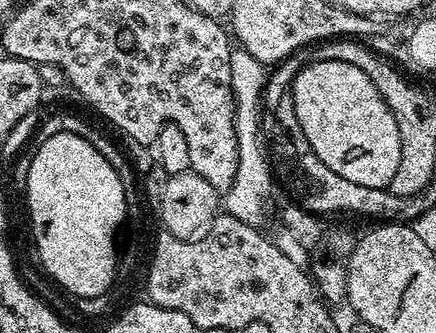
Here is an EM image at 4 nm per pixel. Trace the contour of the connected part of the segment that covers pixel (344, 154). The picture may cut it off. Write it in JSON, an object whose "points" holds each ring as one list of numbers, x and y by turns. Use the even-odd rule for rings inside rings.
{"points":[[342,61,311,62,301,68,291,80,290,94,294,101,294,113,298,117,299,134,304,135,307,150,312,151,322,165,326,165,338,177,354,181,354,185,366,185,373,189,387,188,388,182,398,170,398,157,402,157,402,141,398,137,398,121,378,93,371,75,362,73,352,63]]}

